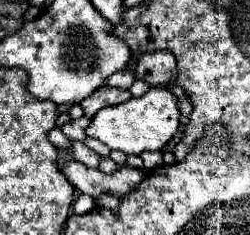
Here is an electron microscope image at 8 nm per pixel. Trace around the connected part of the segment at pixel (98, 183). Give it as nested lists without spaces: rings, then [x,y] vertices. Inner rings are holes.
[[[66,161],[62,173],[80,193],[90,197],[98,197],[102,193],[122,197],[132,191],[146,175],[146,171],[134,167],[118,167],[114,173],[104,173],[100,169],[86,167],[80,161]]]

